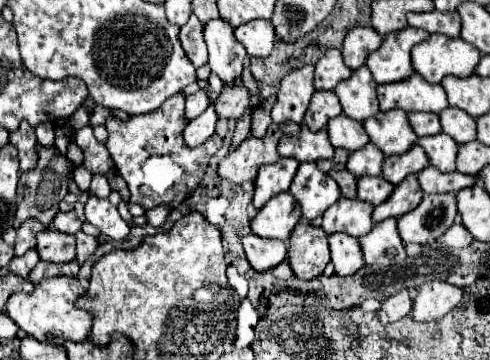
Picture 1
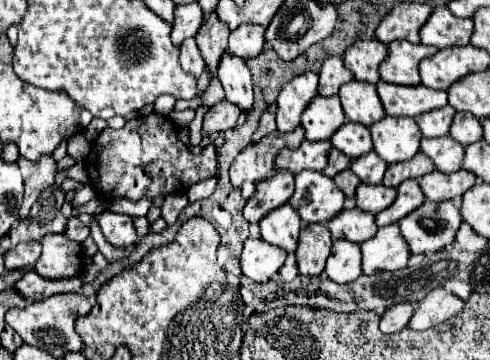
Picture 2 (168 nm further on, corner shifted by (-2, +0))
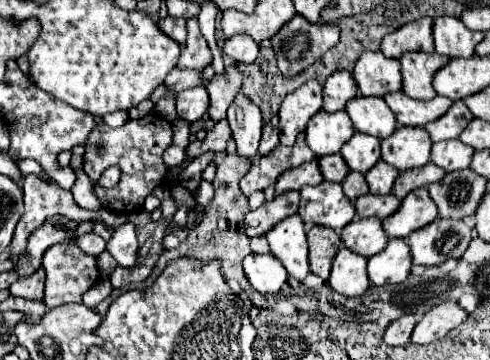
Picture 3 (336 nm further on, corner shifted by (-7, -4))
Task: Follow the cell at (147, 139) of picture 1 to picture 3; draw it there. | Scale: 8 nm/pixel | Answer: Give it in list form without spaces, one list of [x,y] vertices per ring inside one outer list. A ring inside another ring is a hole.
[[[147,114],[139,120],[127,120],[119,128],[109,128],[107,124],[97,124],[87,140],[83,142],[85,154],[83,154],[83,172],[89,176],[93,182],[93,192],[103,204],[103,208],[111,212],[121,212],[121,214],[131,214],[143,208],[143,200],[161,184],[165,184],[167,178],[167,168],[163,164],[163,152],[169,148],[173,141],[173,128],[171,122],[167,122],[163,116],[157,114]],[[95,144],[103,144],[105,148],[99,150]],[[109,166],[119,166],[121,168],[121,182],[113,188],[101,188],[99,186],[99,176],[103,174],[105,168]]]

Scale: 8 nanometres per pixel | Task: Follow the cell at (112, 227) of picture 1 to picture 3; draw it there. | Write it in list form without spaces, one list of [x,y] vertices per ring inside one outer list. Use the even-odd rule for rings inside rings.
[[[127,222],[115,228],[115,234],[107,242],[107,252],[117,260],[117,264],[123,268],[133,268],[137,264],[137,250],[139,244],[137,244],[135,226]]]

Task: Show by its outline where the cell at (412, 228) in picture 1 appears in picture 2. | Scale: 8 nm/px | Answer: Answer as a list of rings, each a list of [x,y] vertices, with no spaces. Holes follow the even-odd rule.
[[[426,200],[422,208],[404,216],[400,222],[404,240],[412,254],[426,254],[442,250],[450,244],[462,224],[462,214],[452,200],[430,202]]]

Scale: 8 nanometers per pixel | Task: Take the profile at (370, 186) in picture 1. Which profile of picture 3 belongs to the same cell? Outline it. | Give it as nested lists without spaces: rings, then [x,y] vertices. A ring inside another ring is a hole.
[[[365,194],[363,198],[355,200],[355,210],[361,218],[369,218],[369,216],[377,216],[377,218],[387,218],[393,212],[397,212],[401,206],[401,200],[395,198],[395,194],[385,194],[385,196],[377,196],[377,194]]]

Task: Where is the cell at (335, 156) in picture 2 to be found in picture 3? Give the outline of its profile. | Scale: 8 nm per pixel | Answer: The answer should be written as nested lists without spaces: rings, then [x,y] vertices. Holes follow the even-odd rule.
[[[329,154],[329,156],[321,156],[319,158],[319,170],[323,174],[325,180],[329,182],[343,182],[345,176],[349,174],[349,168],[343,160],[341,154]]]

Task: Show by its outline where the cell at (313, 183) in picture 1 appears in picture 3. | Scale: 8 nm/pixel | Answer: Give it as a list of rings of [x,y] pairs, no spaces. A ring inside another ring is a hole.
[[[321,182],[319,186],[303,186],[299,216],[311,226],[327,226],[341,232],[355,218],[355,208],[351,200],[345,198],[341,184]]]

